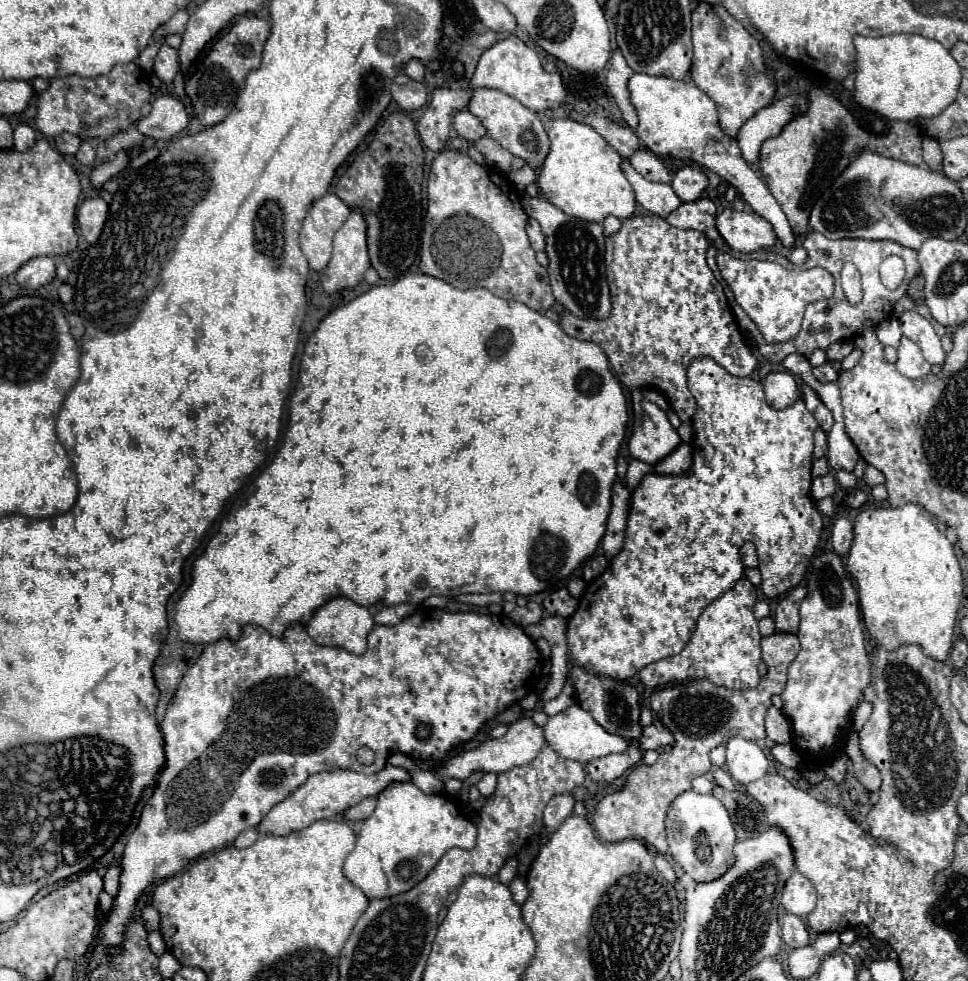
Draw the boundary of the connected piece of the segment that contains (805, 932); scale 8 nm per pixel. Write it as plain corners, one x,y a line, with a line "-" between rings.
787,913
781,921
781,935
783,935
783,941
791,949
805,947
809,943
809,927
805,925
805,921
801,917
791,915
791,913

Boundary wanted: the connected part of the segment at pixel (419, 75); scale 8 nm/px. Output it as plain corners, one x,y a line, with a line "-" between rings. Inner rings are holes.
411,59
405,69
403,69
411,79
417,79
417,81
423,81
423,75
425,75
425,65
419,61
419,59

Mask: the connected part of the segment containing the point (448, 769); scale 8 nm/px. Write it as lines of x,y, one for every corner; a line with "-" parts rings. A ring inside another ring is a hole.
525,717
525,719
519,719
515,721
507,735
501,737
501,739
487,739
483,745
479,745
477,749
473,751
465,751
457,757
451,757
449,761
443,763
443,767
437,771
439,775
447,775
447,777
455,777
455,779
467,779
471,777
471,773
475,771
493,771
493,773
503,773
503,771
509,771
517,765
527,765
531,763
537,753
541,751
541,747
545,745
545,735
543,735
543,727
535,725
535,721
531,717

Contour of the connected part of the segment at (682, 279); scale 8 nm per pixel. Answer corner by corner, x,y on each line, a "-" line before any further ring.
631,217
621,225
617,233
607,237
605,263
613,303
611,315
603,321
577,319
571,313
561,315
561,327
565,333
601,345
611,365
611,371
625,387
641,389
653,385
659,391
667,391
669,387
669,393
663,395
669,395
667,401
671,401
671,407
683,423
691,421
695,413
695,399
687,389
687,367
691,361
699,357
711,357
735,377
749,377
757,369
757,359
729,309
723,287
719,285
705,261
705,251
709,249
709,245
711,241
701,231
677,229
669,225
663,217

